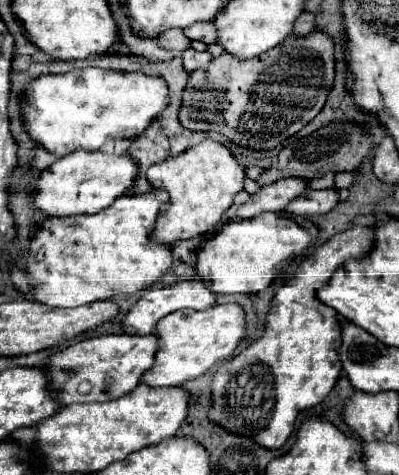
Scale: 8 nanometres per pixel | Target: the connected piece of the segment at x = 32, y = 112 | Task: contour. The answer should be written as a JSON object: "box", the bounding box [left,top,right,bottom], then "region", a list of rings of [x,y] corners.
{"box":[23,68,167,158],"region":[[[81,68],[69,70],[65,74],[41,74],[35,78],[23,94],[23,126],[31,140],[53,152],[57,158],[67,156],[79,148],[83,150],[99,150],[105,142],[113,140],[131,140],[139,136],[155,116],[167,106],[167,84],[163,78],[151,78],[139,72],[107,72],[103,68]]]}

